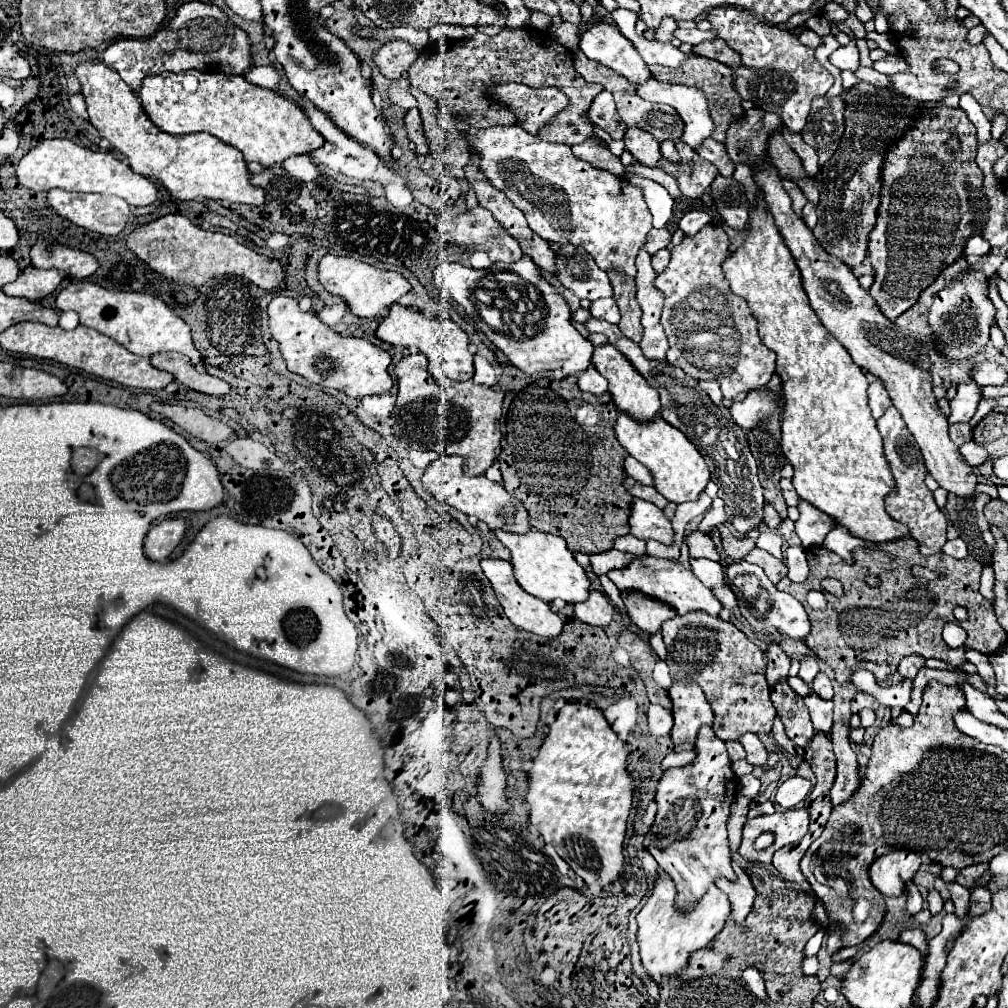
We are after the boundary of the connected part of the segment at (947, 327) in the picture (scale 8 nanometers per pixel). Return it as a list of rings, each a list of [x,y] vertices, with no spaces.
[[[967,270],[957,280],[955,286],[949,286],[935,298],[929,312],[929,326],[933,328],[933,338],[937,340],[937,350],[949,360],[973,358],[983,352],[989,340],[989,326],[995,320],[993,302],[987,296],[987,278],[983,272]]]

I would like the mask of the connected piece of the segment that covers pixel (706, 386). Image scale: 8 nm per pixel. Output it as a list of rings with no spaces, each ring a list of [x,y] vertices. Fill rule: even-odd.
[[[699,380],[699,386],[701,386],[701,390],[705,390],[705,392],[707,392],[707,396],[709,396],[717,406],[721,404],[723,394],[721,394],[721,386],[719,386],[719,382],[715,382],[715,380],[709,380],[709,382]]]

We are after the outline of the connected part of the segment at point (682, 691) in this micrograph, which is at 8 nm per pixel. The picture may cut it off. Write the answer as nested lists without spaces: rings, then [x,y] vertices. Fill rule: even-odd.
[[[673,682],[667,692],[673,714],[673,730],[671,730],[673,742],[675,744],[695,742],[697,730],[713,722],[711,706],[705,700],[703,690],[693,682],[691,684]]]

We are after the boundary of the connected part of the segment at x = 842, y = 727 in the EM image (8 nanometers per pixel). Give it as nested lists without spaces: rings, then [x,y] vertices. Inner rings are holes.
[[[835,722],[831,730],[833,752],[837,758],[837,778],[831,788],[833,806],[843,804],[851,794],[859,788],[859,772],[857,772],[857,756],[849,744],[849,726],[845,722]]]

